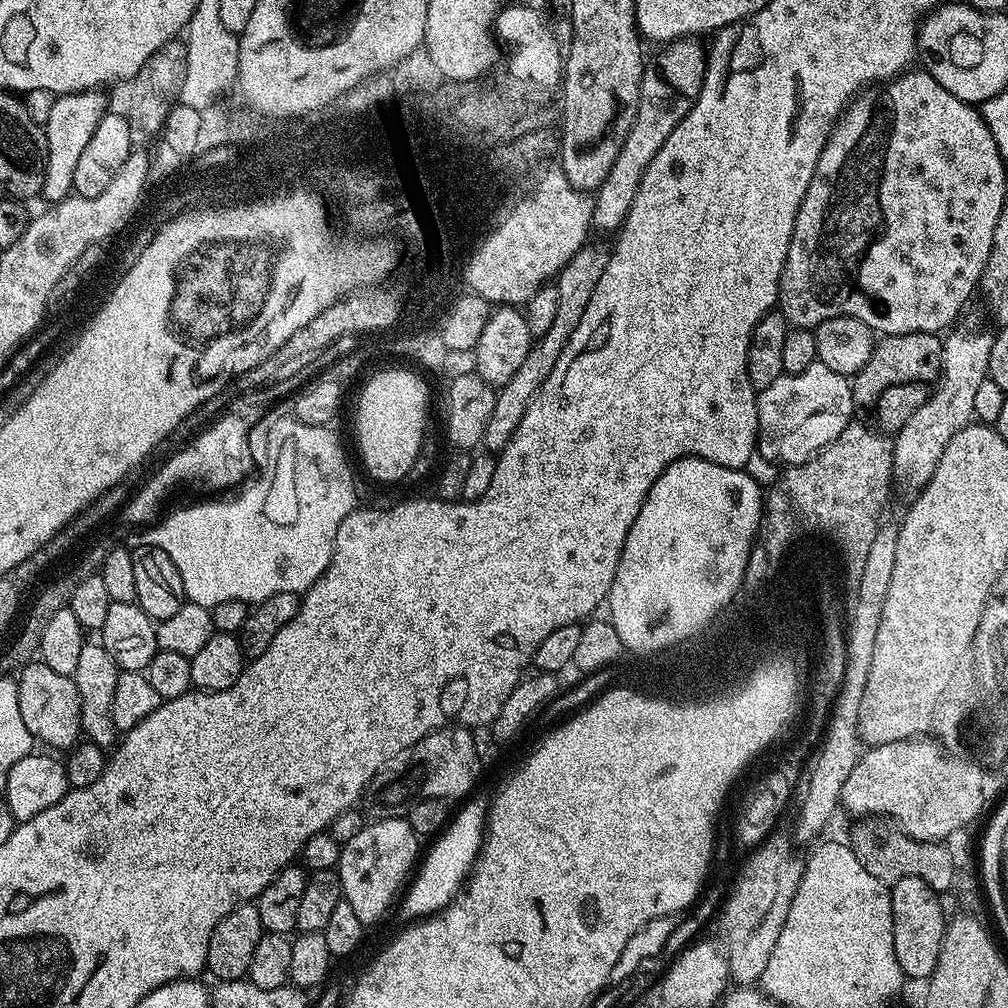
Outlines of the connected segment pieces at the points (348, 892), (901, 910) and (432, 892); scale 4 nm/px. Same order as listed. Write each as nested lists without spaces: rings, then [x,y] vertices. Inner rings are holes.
[[[400,816],[376,818],[368,823],[361,826],[358,834],[354,834],[354,838],[341,847],[338,871],[342,899],[350,902],[358,922],[372,926],[387,914],[392,903],[397,903],[406,881],[417,867],[416,851],[421,841],[407,819]]]
[[[902,878],[897,884],[891,885],[892,917],[894,918],[894,954],[898,958],[898,966],[904,971],[909,981],[927,981],[931,976],[934,966],[938,966],[938,956],[942,950],[944,930],[946,927],[946,915],[940,905],[941,897],[922,878]]]
[[[471,797],[456,814],[449,819],[445,828],[429,850],[425,860],[421,861],[415,876],[407,885],[402,896],[400,916],[404,922],[422,920],[435,915],[461,891],[467,876],[471,873],[479,852],[483,847],[487,815],[490,811],[489,801]],[[404,900],[404,902],[403,902]]]

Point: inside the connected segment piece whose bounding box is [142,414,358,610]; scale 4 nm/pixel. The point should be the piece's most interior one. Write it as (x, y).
(276, 535)

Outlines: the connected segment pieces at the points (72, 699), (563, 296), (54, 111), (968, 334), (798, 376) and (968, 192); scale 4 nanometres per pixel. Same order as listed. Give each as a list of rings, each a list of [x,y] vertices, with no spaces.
[[[43,662],[28,664],[21,670],[16,680],[18,707],[22,720],[26,722],[26,730],[37,741],[49,744],[52,748],[68,750],[81,739],[80,699],[76,689],[76,681],[70,676],[57,674]]]
[[[585,246],[578,254],[574,254],[574,258],[570,258],[570,262],[562,269],[560,275],[555,277],[554,283],[558,290],[557,314],[550,330],[546,330],[546,334],[542,334],[533,343],[532,349],[526,354],[526,359],[522,361],[522,366],[518,366],[518,371],[514,373],[514,378],[499,385],[494,402],[494,414],[490,414],[490,422],[486,422],[482,441],[483,447],[488,447],[485,449],[489,453],[498,454],[506,446],[506,442],[510,442],[514,430],[518,430],[518,422],[522,422],[522,414],[526,414],[526,406],[530,406],[542,382],[550,378],[550,370],[554,370],[562,350],[566,350],[570,334],[574,334],[578,322],[582,322],[582,314],[586,314],[586,306],[594,295],[594,289],[598,287],[598,278],[602,278],[602,270],[606,270],[608,258],[607,251],[599,252],[596,248]]]
[[[89,90],[57,96],[54,106],[50,106],[50,118],[46,118],[42,126],[48,139],[43,199],[50,200],[48,202],[59,202],[73,195],[74,166],[78,166],[78,158],[82,158],[82,150],[86,150],[86,142],[90,142],[98,122],[105,114],[106,96],[103,91]]]
[[[956,326],[943,337],[944,357],[940,360],[940,378],[936,381],[931,396],[921,408],[914,410],[914,414],[908,421],[901,424],[900,431],[895,433],[892,446],[892,482],[898,489],[911,494],[919,494],[928,485],[950,438],[958,434],[974,420],[974,398],[978,385],[989,379],[988,363],[990,362],[990,350],[994,339],[993,333],[984,328],[960,328]]]
[[[819,362],[770,382],[770,386],[757,395],[756,405],[760,431],[758,451],[777,466],[804,464],[840,437],[842,430],[854,420],[849,377]]]
[[[905,70],[892,80],[873,83],[853,96],[851,104],[845,108],[823,150],[820,151],[818,166],[810,178],[806,198],[794,222],[794,234],[790,238],[790,250],[786,254],[784,269],[780,275],[780,295],[778,310],[788,319],[792,328],[815,329],[816,325],[830,318],[849,316],[866,322],[872,331],[884,336],[914,334],[915,332],[943,333],[957,323],[964,303],[977,291],[984,267],[988,265],[990,250],[994,242],[994,230],[1002,214],[1004,192],[1005,157],[1000,155],[998,146],[986,126],[981,109],[966,103],[962,98],[954,98],[946,86],[942,86],[928,72]]]

